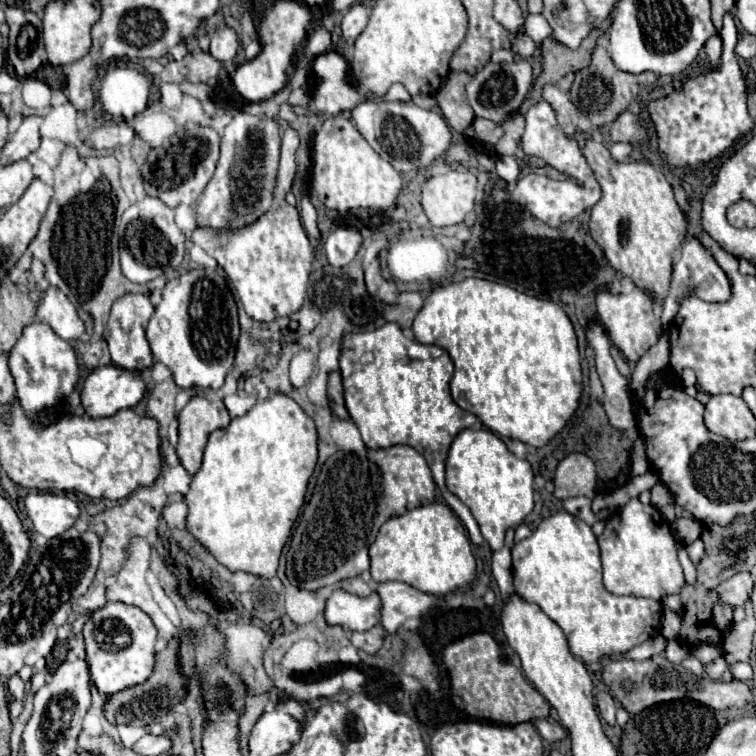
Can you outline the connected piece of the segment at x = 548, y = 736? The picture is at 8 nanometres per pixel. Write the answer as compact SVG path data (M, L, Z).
M532 720L532 724L538 728L542 738L548 742L558 742L558 740L568 738L568 730L562 728L560 724L552 724L548 720Z

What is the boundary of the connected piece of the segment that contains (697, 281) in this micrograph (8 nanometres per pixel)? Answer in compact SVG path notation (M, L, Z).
M694 236L688 242L682 244L678 260L674 264L674 274L672 274L672 284L670 284L670 292L664 300L664 312L662 312L662 324L670 324L672 318L676 316L682 298L686 296L698 296L706 302L726 302L732 296L732 282L728 278L728 274L720 268L720 264L716 262L714 254Z

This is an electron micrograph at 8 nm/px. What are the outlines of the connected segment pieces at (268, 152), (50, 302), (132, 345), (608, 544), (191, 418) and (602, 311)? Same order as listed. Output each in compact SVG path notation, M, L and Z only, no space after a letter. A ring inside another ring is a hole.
M238 114L224 130L216 172L196 204L198 228L240 230L266 214L274 204L278 162L280 126L266 116Z
M58 288L44 290L44 300L38 306L38 316L60 338L64 338L68 342L78 340L86 332L84 322L78 316L74 304Z
M126 294L120 300L114 302L110 318L108 318L108 326L110 326L110 338L108 338L108 350L112 356L112 362L124 370L132 370L132 372L140 372L144 368L150 368L154 364L150 346L146 342L146 326L148 320L154 312L154 306L150 304L150 300L142 294Z
M630 498L626 506L618 508L608 518L598 544L602 552L604 586L610 594L660 600L666 594L680 592L684 584L682 566L676 558L680 544L674 540L668 522L654 506L642 504L638 498Z
M194 396L178 416L180 442L176 446L180 464L196 474L202 466L202 454L210 432L226 428L230 424L230 414L222 400L208 400L204 396Z
M634 288L630 294L600 292L596 296L596 306L598 306L600 322L604 324L608 332L608 338L618 350L622 350L622 354L626 356L630 364L638 362L640 356L644 356L658 342L662 328L660 328L660 322L652 314L652 300L640 288Z

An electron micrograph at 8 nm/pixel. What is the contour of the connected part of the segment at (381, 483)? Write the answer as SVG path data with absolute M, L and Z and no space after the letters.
M412 446L366 450L366 454L362 454L362 456L352 454L352 458L346 452L346 462L344 462L344 450L338 450L322 466L316 488L312 492L312 498L306 504L304 514L302 514L304 526L296 528L294 540L290 542L290 548L294 550L294 572L296 572L298 588L318 590L318 588L332 586L342 580L360 576L360 572L370 568L368 546L376 538L380 526L394 516L414 510L416 506L434 502L434 496L436 496L436 484L434 484L432 472L430 472L424 456L420 456Z

